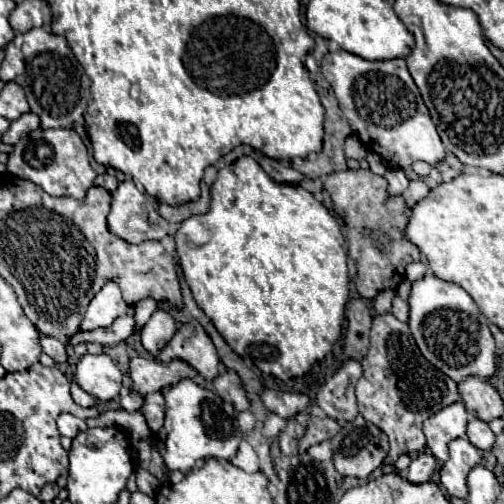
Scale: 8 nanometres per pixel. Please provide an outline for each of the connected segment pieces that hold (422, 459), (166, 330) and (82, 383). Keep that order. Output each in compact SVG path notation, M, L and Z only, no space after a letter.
M419 453L413 457L405 477L411 481L411 483L425 483L431 479L433 471L437 467L437 459L431 455L431 453Z
M157 307L151 319L141 329L141 343L149 353L157 355L159 349L167 345L167 341L175 335L175 329L177 329L177 323L173 315L167 309Z
M85 353L75 367L75 381L79 383L79 387L101 401L109 401L119 395L121 377L121 371L105 353Z

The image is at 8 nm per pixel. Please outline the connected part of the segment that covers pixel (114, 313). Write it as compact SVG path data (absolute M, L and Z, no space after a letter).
M107 281L101 291L91 299L85 319L81 323L83 331L93 331L99 327L109 327L117 317L129 313L129 303L123 299L121 289L115 281Z

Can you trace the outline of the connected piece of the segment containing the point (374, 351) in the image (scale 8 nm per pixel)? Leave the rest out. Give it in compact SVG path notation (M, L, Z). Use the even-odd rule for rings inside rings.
M391 313L375 315L369 351L363 357L361 365L363 377L357 381L355 387L359 413L387 433L391 449L385 463L395 463L401 453L423 451L425 437L421 425L441 407L447 407L461 399L457 383L445 377L445 373L441 373L421 355L409 331L409 325L397 321ZM391 355L395 357L395 363L391 361Z

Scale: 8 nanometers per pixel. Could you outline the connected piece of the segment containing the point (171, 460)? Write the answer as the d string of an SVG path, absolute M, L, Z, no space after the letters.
M191 379L165 387L161 393L165 397L165 425L157 433L155 445L171 471L187 473L205 457L231 459L237 455L243 435L231 403L223 401L217 393L199 387Z

